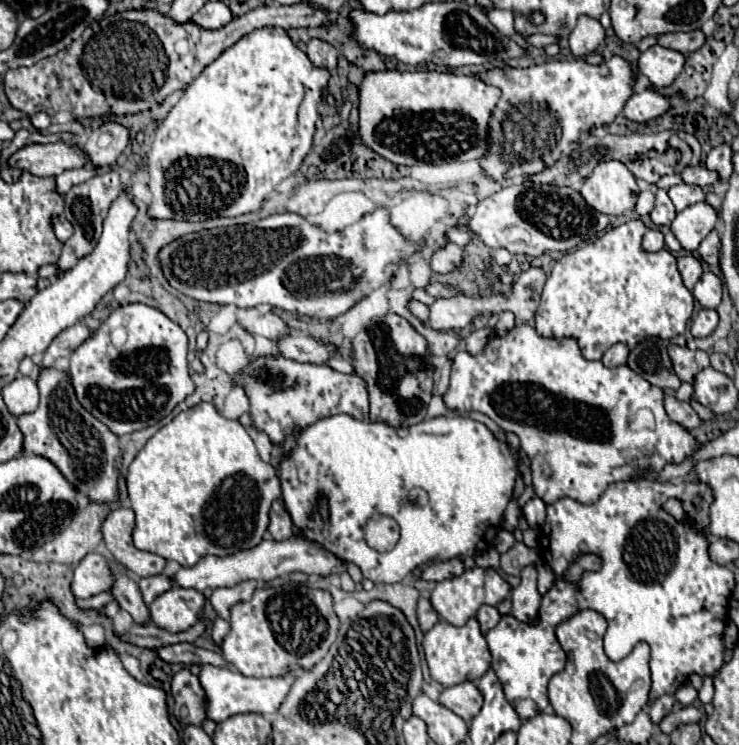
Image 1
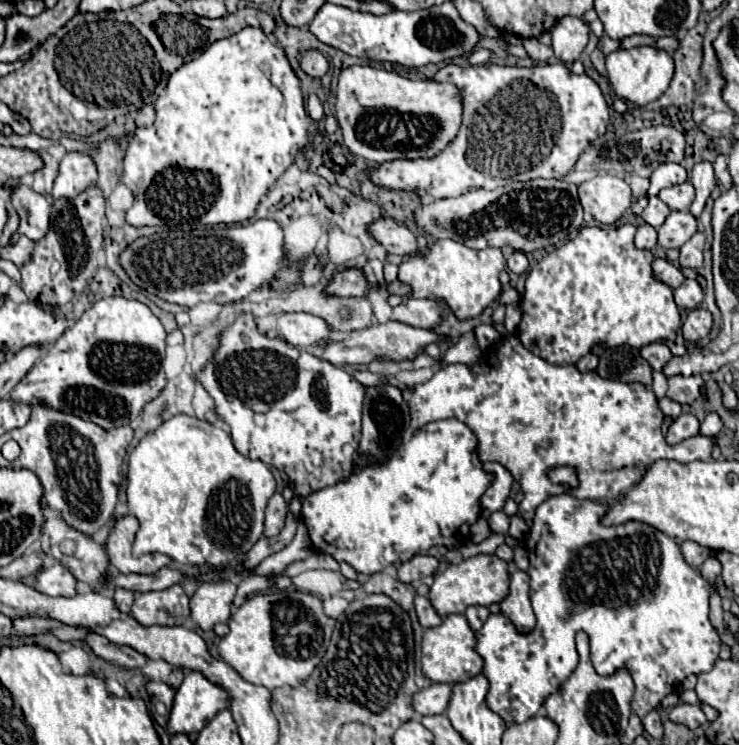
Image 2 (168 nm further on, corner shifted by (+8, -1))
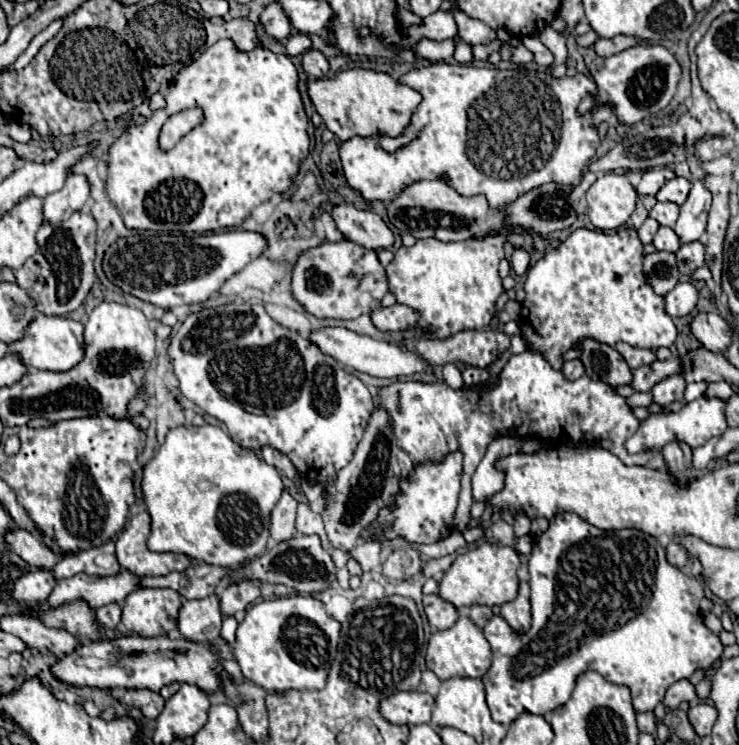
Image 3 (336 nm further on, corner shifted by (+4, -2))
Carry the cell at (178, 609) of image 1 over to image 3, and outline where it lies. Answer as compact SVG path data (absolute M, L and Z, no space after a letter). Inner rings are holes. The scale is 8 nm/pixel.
M141 588L123 604L123 626L139 636L171 636L177 632L181 594L171 588Z

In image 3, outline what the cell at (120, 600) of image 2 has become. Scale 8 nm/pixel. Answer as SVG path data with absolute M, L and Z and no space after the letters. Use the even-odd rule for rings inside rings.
M117 602L97 608L97 620L105 628L115 628L121 622L121 606Z

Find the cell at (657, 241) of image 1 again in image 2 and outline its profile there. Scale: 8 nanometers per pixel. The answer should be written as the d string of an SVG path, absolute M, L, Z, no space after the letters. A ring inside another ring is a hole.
M641 225L637 227L637 235L635 235L635 245L639 249L653 249L657 245L657 231L651 225Z

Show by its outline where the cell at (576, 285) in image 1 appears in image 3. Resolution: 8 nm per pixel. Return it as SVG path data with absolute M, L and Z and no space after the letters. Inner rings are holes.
M621 226L611 234L601 230L579 228L557 248L547 252L533 268L527 272L525 280L525 300L521 304L519 328L525 344L545 356L545 360L561 370L565 360L563 354L571 350L575 344L581 344L585 338L593 338L597 342L605 342L613 346L623 340L633 348L649 348L657 350L661 346L673 346L677 338L677 328L673 318L665 312L663 296L657 296L643 272L643 244L637 236L637 230L631 226Z

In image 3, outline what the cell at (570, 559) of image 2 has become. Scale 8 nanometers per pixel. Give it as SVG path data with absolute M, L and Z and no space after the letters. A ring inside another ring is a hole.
M557 512L557 516L553 516L553 520L549 520L549 528L533 544L533 552L529 558L529 586L531 586L531 602L533 602L533 624L531 624L529 632L517 634L515 630L511 630L511 626L501 616L493 616L489 620L489 624L483 628L483 634L493 650L493 664L487 670L487 674L483 676L487 704L489 704L493 720L501 722L503 726L509 726L513 720L517 720L517 716L524 712L543 716L545 712L555 710L557 706L563 706L575 688L575 678L585 670L595 670L613 684L629 686L631 698L633 698L633 708L637 712L651 712L663 700L663 696L671 684L675 684L683 678L689 678L695 670L709 668L723 654L723 644L721 644L719 636L713 634L705 626L703 616L699 612L699 602L705 596L703 584L699 580L683 574L677 566L669 564L669 560L665 560L665 546L657 538L653 538L641 530L611 530L611 532L607 532L607 530L599 530L599 528L591 526L589 522L581 520L581 516L577 516L573 512Z

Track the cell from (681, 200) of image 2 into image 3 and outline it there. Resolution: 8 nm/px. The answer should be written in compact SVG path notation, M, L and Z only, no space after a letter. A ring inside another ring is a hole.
M673 178L669 180L659 192L657 192L657 200L659 202L673 202L677 206L683 206L683 202L687 200L691 190L691 182L685 178Z

